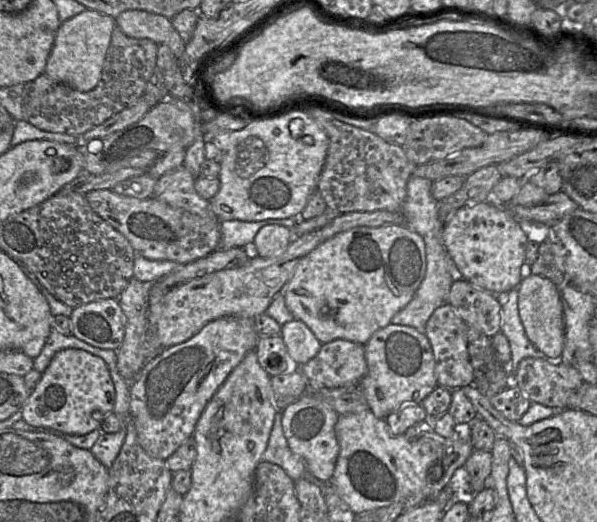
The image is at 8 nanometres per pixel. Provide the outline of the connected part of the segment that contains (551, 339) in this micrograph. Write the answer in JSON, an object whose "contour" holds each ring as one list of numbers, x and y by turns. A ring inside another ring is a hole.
{"contour":[[539,275,524,276,518,291,518,311,529,341,548,360,559,360,563,353,565,322,563,303,557,286,549,279]]}

